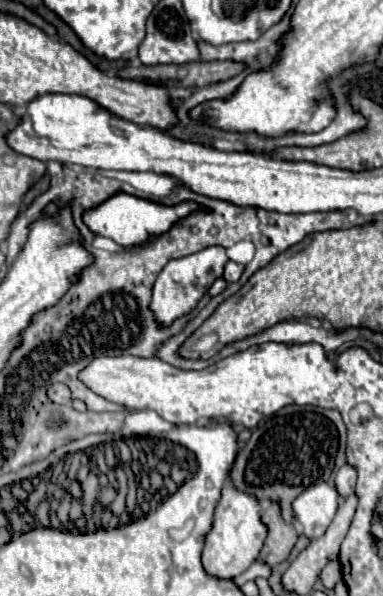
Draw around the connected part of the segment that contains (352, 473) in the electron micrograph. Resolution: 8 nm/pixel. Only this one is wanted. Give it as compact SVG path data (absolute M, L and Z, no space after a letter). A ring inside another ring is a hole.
M344 464L336 474L336 488L340 496L350 496L356 486L356 470L350 464Z

